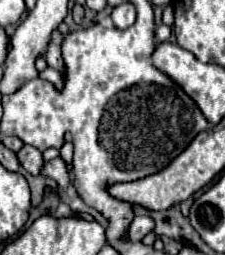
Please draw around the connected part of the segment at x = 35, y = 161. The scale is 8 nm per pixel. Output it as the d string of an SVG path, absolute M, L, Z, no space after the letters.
M23 146L19 152L17 152L17 160L19 164L33 176L39 174L41 166L43 166L43 158L41 158L41 152L33 146Z

